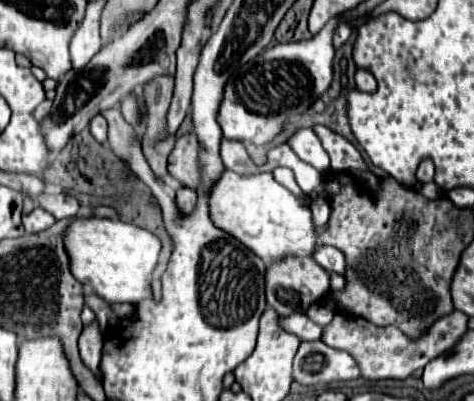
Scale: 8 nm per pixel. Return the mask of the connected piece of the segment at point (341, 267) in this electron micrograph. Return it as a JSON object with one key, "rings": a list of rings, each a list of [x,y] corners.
{"rings":[[[319,246],[313,252],[313,260],[323,266],[327,272],[337,272],[343,274],[345,272],[345,258],[343,252],[333,248],[333,246]]]}

